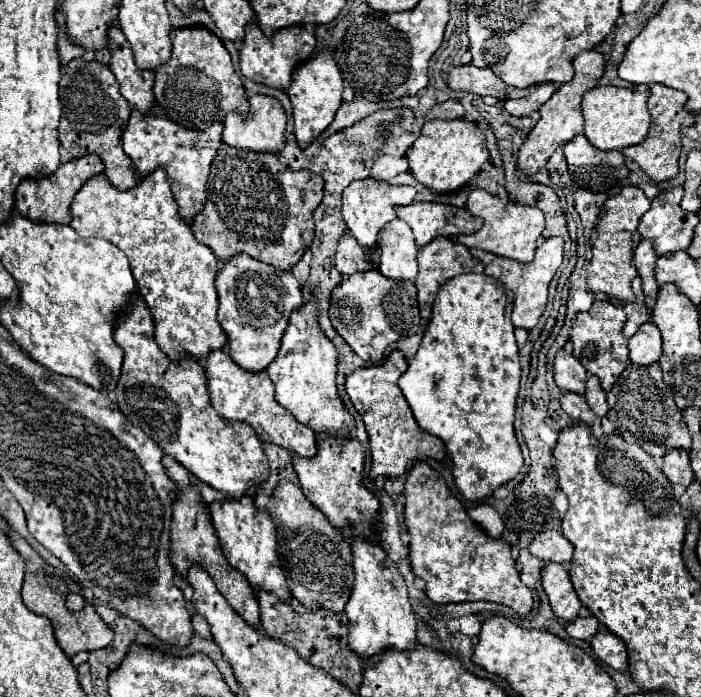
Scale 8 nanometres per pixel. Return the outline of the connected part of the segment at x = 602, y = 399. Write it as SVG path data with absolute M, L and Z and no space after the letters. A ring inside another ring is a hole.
M588 376L586 380L586 400L590 404L590 408L594 410L596 416L604 418L608 414L608 404L606 404L606 394L600 388L600 380L596 376Z

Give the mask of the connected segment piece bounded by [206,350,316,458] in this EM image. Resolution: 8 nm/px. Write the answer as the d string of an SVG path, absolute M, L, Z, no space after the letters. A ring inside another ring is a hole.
M214 350L206 358L206 376L208 376L210 400L220 418L228 422L250 424L262 442L276 444L304 458L316 456L316 434L312 434L308 426L296 424L296 420L292 420L292 416L288 416L284 408L280 408L280 404L274 400L272 380L268 380L266 372L258 374L246 372L238 364L234 364L234 360L226 352Z

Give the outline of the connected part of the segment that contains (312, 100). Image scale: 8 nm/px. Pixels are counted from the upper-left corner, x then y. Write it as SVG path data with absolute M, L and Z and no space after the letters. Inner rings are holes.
M332 50L320 52L310 62L300 64L300 68L294 72L292 86L288 88L288 96L294 108L294 134L302 150L308 148L334 120L334 114L342 104L342 92L344 92L344 80L332 56Z

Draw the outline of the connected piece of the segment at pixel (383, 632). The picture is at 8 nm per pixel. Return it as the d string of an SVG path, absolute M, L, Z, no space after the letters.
M352 538L354 556L354 588L346 604L346 616L350 620L348 648L356 652L362 660L388 650L414 650L416 648L416 618L408 602L406 582L400 576L394 562L378 546L364 538Z

